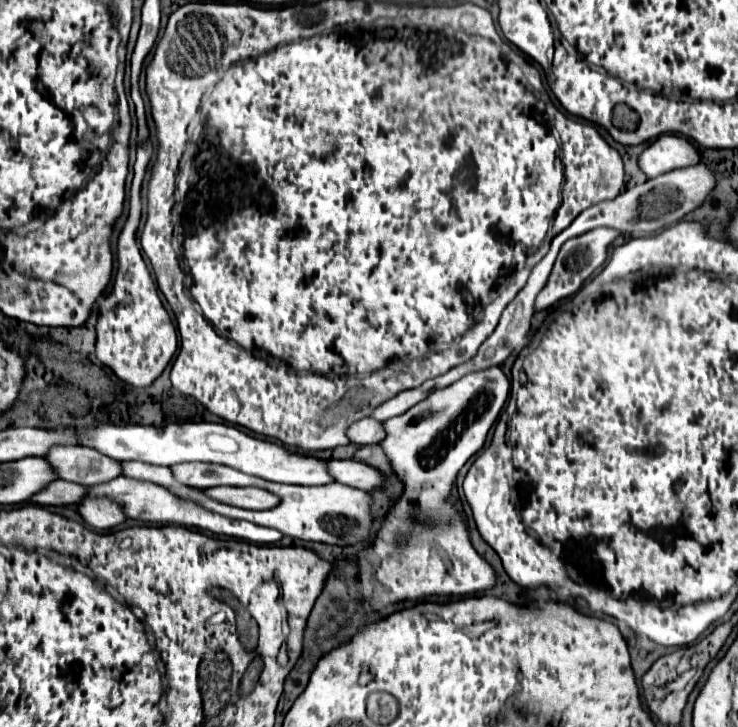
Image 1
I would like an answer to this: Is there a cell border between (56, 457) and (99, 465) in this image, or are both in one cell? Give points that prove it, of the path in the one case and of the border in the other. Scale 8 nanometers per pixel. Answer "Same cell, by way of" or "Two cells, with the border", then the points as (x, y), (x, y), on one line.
Same cell, by way of (80, 454)

